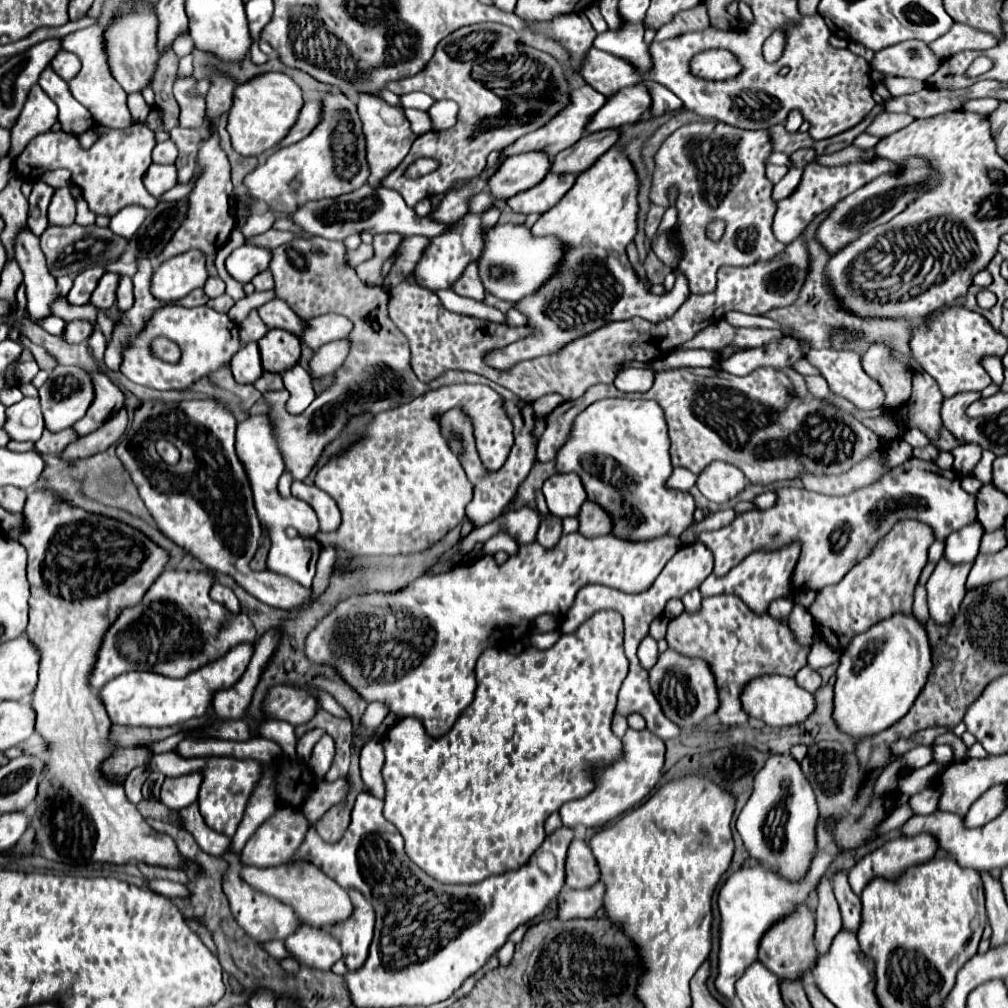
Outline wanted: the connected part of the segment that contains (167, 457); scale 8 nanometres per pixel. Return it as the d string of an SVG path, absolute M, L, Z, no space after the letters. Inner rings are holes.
M157 441L155 447L157 447L159 457L161 457L165 463L175 465L175 463L179 461L179 451L177 451L177 447L173 447L173 443L169 443L169 441Z

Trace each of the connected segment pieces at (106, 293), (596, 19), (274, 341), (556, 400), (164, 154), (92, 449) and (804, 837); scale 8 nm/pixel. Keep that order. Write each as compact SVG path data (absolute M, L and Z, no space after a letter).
M107 273L103 279L99 279L99 285L91 295L91 303L97 309L111 309L115 305L115 287L119 285L119 279L121 275L117 273Z
M591 5L591 7L589 7L589 21L591 21L591 25L595 27L595 31L599 31L599 33L603 33L603 31L607 29L607 23L605 23L603 15L599 13L599 7L597 7L597 5Z
M269 329L259 341L263 369L271 373L283 373L291 369L301 355L301 339L283 329Z
M543 395L543 399L537 399L533 403L533 411L537 417L547 417L559 403L563 403L563 397L559 395Z
M171 139L155 145L153 163L175 163L175 159L177 159L177 147L175 143L171 143Z
M123 407L111 419L107 419L107 423L103 423L103 427L99 427L97 431L93 431L89 435L83 435L75 443L71 443L71 447L67 447L61 453L61 457L73 461L73 459L91 457L91 455L95 455L99 451L105 451L109 445L119 441L119 437L127 429L127 423L129 423L129 417L127 417L127 411Z
M773 755L765 763L765 767L759 771L759 775L755 777L755 791L753 791L751 799L747 801L747 805L743 807L743 811L737 819L737 831L745 843L751 859L775 869L787 881L801 881L807 875L811 861L819 853L819 847L815 841L817 819L819 819L819 809L817 809L815 793L813 793L809 781L805 779L805 775L801 773L799 763L791 757Z

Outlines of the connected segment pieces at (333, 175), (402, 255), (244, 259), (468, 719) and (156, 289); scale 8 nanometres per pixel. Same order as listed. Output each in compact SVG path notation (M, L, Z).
M335 93L323 99L321 125L317 125L309 137L295 145L277 149L263 165L253 169L243 183L253 199L263 201L273 211L291 217L293 211L307 201L339 197L359 189L367 181L367 175L365 137L357 107L343 93Z
M415 235L415 237L405 237L399 245L399 259L393 265L393 269L389 271L387 279L385 279L385 287L391 289L397 283L401 283L405 279L405 275L409 275L409 271L415 269L415 263L419 263L419 255L423 255L423 247L427 247L429 239Z
M249 243L237 247L225 261L229 275L239 283L249 283L255 275L265 271L269 263L271 263L271 249Z
M601 611L601 613L595 613L591 619L587 619L583 625L579 625L575 633L561 635L561 639L551 649L545 649L545 651L535 649L529 643L529 639L523 643L523 651L519 655L511 655L507 651L499 651L491 647L485 649L475 667L477 682L475 699L471 707L455 721L455 725L451 727L447 735L439 739L429 737L421 719L415 719L415 717L405 717L393 729L389 729L381 739L385 757L387 757L382 769L385 783L383 815L397 827L397 831L403 836L405 851L409 859L415 865L419 865L427 875L431 875L433 879L441 883L479 883L491 875L501 875L505 871L519 869L523 863L527 863L529 857L541 847L545 839L545 833L543 833L545 819L553 811L559 811L559 807L565 801L581 799L595 789L595 779L591 775L593 769L609 767L611 763L621 759L623 755L621 739L617 739L615 733L611 731L611 721L615 713L619 687L623 679L627 677L627 667L629 663L627 663L627 657L623 655L623 619L617 611Z
M187 251L161 263L151 281L151 293L161 301L177 301L209 279L207 255L203 251Z

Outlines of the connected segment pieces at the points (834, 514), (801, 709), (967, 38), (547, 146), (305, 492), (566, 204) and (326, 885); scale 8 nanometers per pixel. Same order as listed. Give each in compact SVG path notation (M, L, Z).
M911 457L883 475L883 479L843 497L819 495L795 487L779 489L775 507L767 511L755 509L741 513L723 529L703 531L703 535L697 535L697 541L713 553L713 575L719 577L739 565L753 551L773 551L791 543L791 539L801 541L803 547L799 563L793 571L793 589L819 591L827 585L839 583L839 579L843 579L843 575L859 563L899 519L919 519L933 527L935 539L945 541L951 531L959 531L967 523L975 521L975 497L961 489L959 477L953 471L935 473L933 461Z
M765 675L753 679L743 695L741 703L745 711L755 717L765 721L769 727L789 727L789 725L799 725L809 719L809 715L815 711L815 697L809 691L803 691L793 677L783 677L783 675Z
M953 23L953 27L939 39L933 41L929 47L935 49L933 53L939 57L951 57L953 53L965 49L989 49L997 45L997 37L987 31L979 31L965 23Z
M583 85L583 87L573 89L573 91L571 91L571 103L565 107L565 111L559 111L559 115L555 115L555 119L551 119L551 123L539 127L539 129L533 131L533 133L527 133L527 135L523 135L521 139L517 139L515 143L511 143L511 145L507 147L507 151L503 151L503 153L505 153L507 157L511 157L511 155L525 153L525 151L545 151L545 153L553 159L559 151L571 147L575 141L579 141L579 139L583 137L585 127L587 127L587 123L591 121L591 115L595 115L595 111L599 111L599 107L603 107L605 101L607 101L607 99L605 99L599 91L595 91L593 87L589 87L589 85Z
M293 481L293 497L299 497L313 507L313 511L319 517L321 531L335 531L335 527L339 527L339 523L341 523L339 507L325 491L317 489L317 487L309 487L301 481Z
M617 143L609 151L605 151L601 155L601 159L597 159L587 171L583 171L577 177L571 191L553 209L549 209L547 213L543 213L539 217L539 221L531 227L533 235L557 235L569 245L569 251L563 261L563 269L555 279L545 283L535 295L525 297L523 301L515 303L517 309L527 313L529 325L535 329L535 333L531 337L525 337L517 343L511 343L511 345L499 349L499 351L491 351L489 361L487 361L489 367L495 367L497 371L509 371L511 367L515 367L517 363L521 363L525 359L533 359L537 355L547 355L547 353L559 351L569 341L583 337L607 323L625 321L631 317L641 317L651 323L659 323L671 317L679 309L689 295L685 276L675 268L677 279L671 291L663 295L653 294L649 291L649 279L647 277L641 279L625 255L625 247L629 243L633 243L633 239L637 235L637 213L639 213L637 193L639 193L639 177L633 169L631 161L625 155L623 143Z
M291 863L291 865L267 867L267 869L245 865L245 867L241 867L241 879L245 883L249 883L253 889L259 889L259 891L279 899L281 903L293 907L297 917L303 923L309 921L309 925L331 927L335 923L349 919L351 911L353 911L349 893L311 863Z

